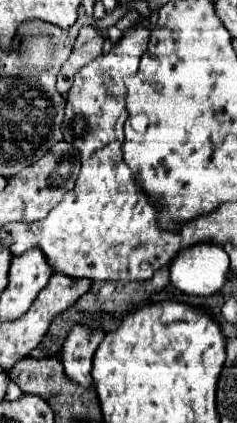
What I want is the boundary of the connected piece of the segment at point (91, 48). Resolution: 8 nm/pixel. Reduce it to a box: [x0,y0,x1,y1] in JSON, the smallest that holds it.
[57,26,103,96]

